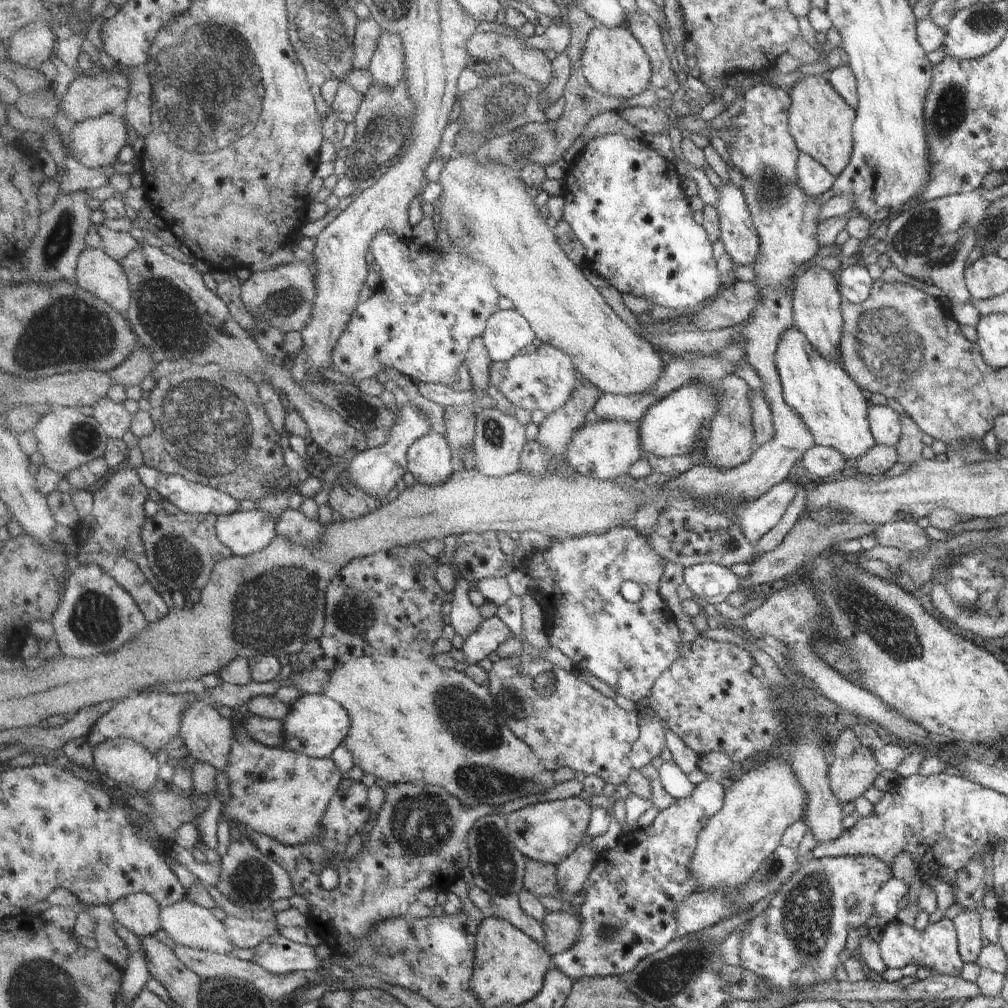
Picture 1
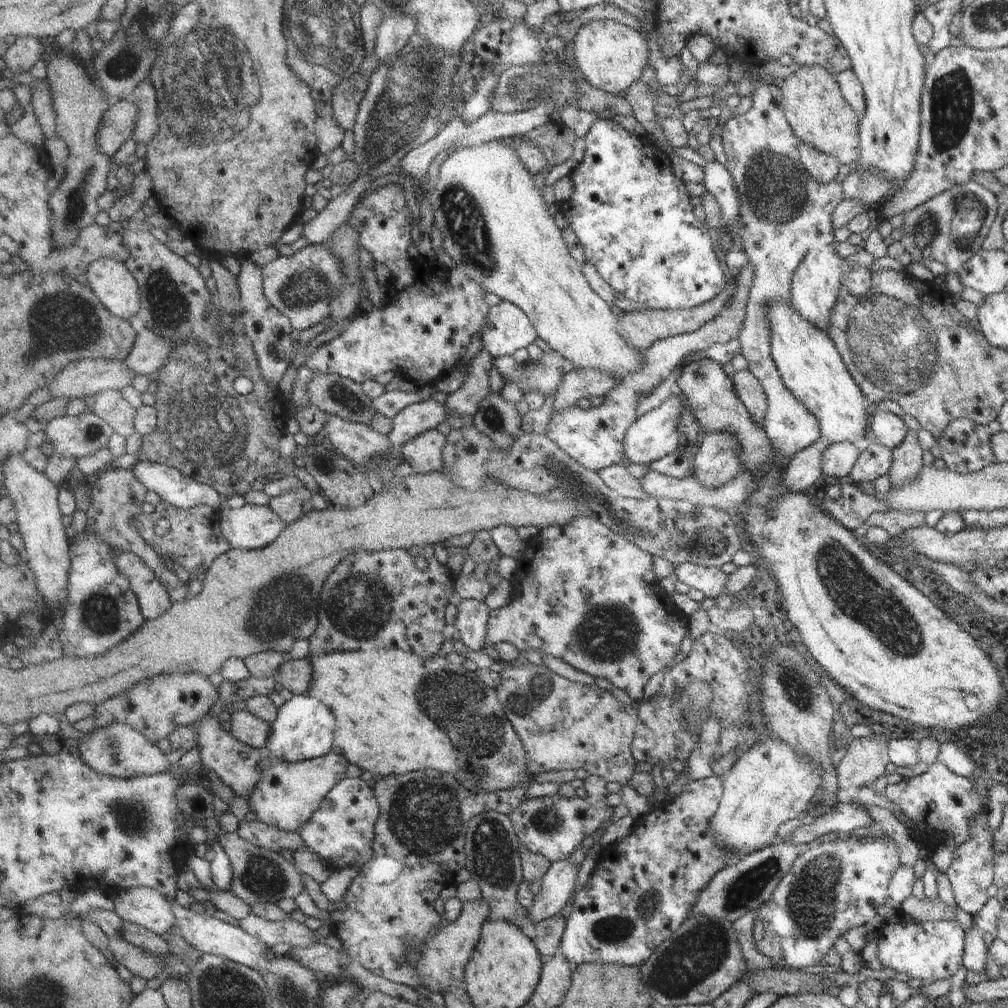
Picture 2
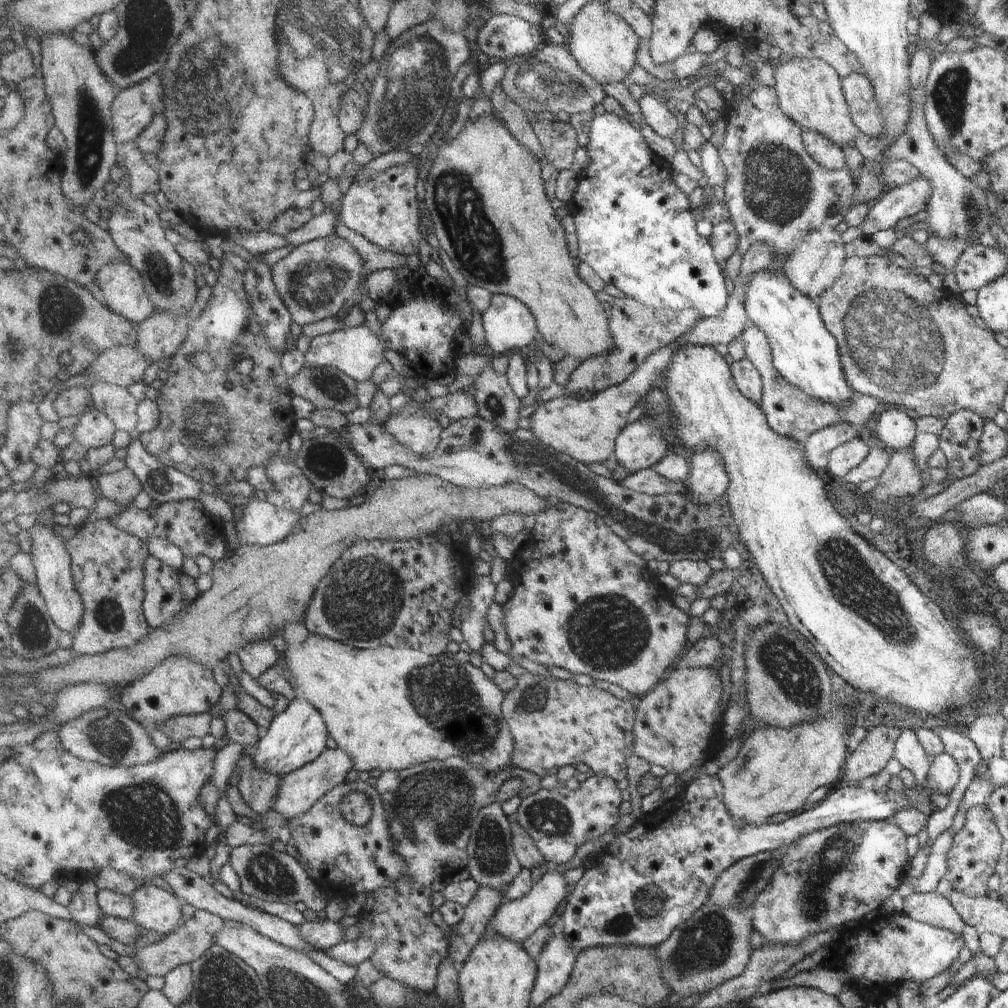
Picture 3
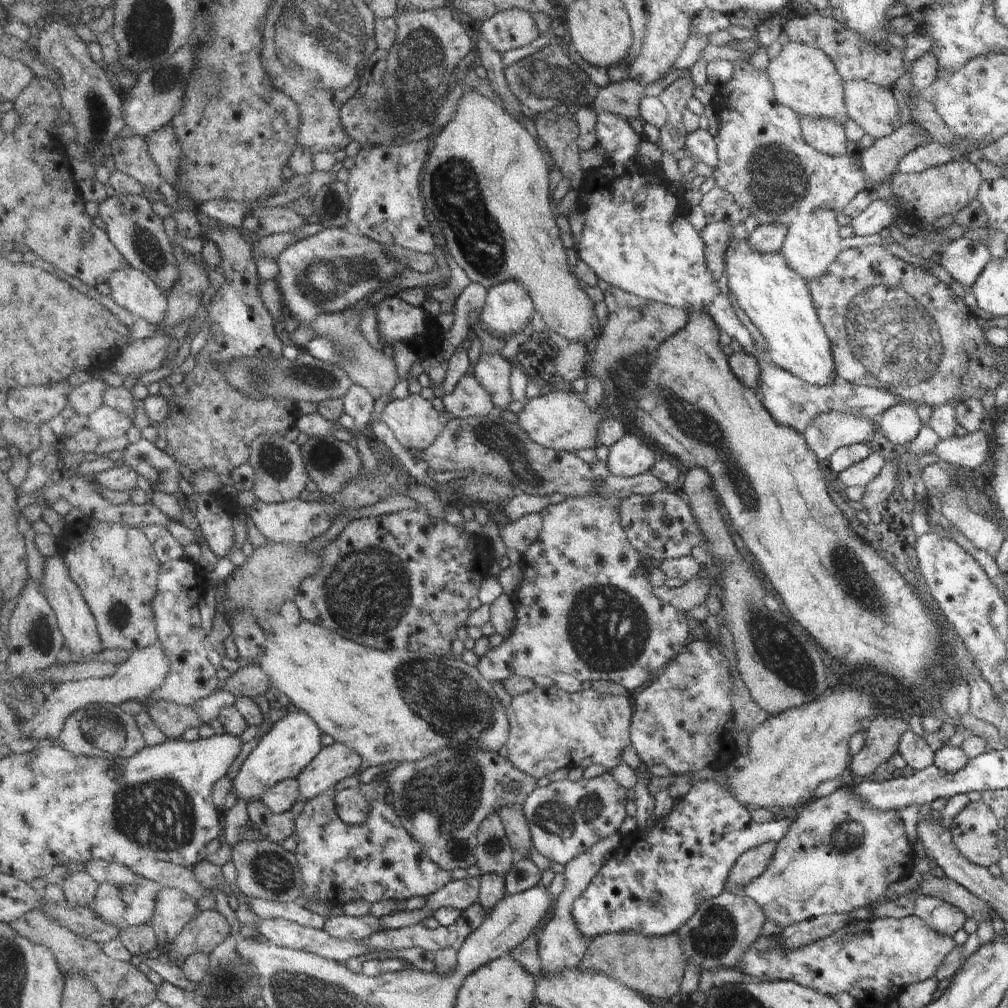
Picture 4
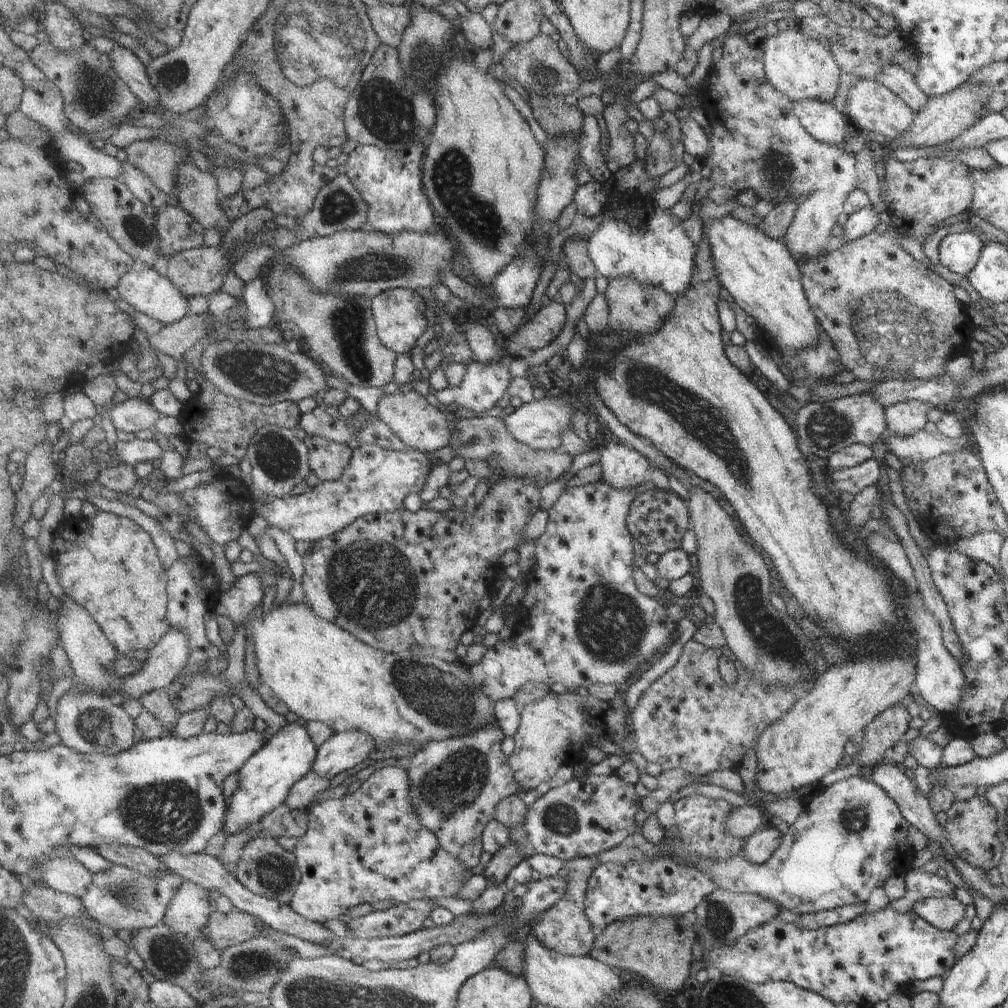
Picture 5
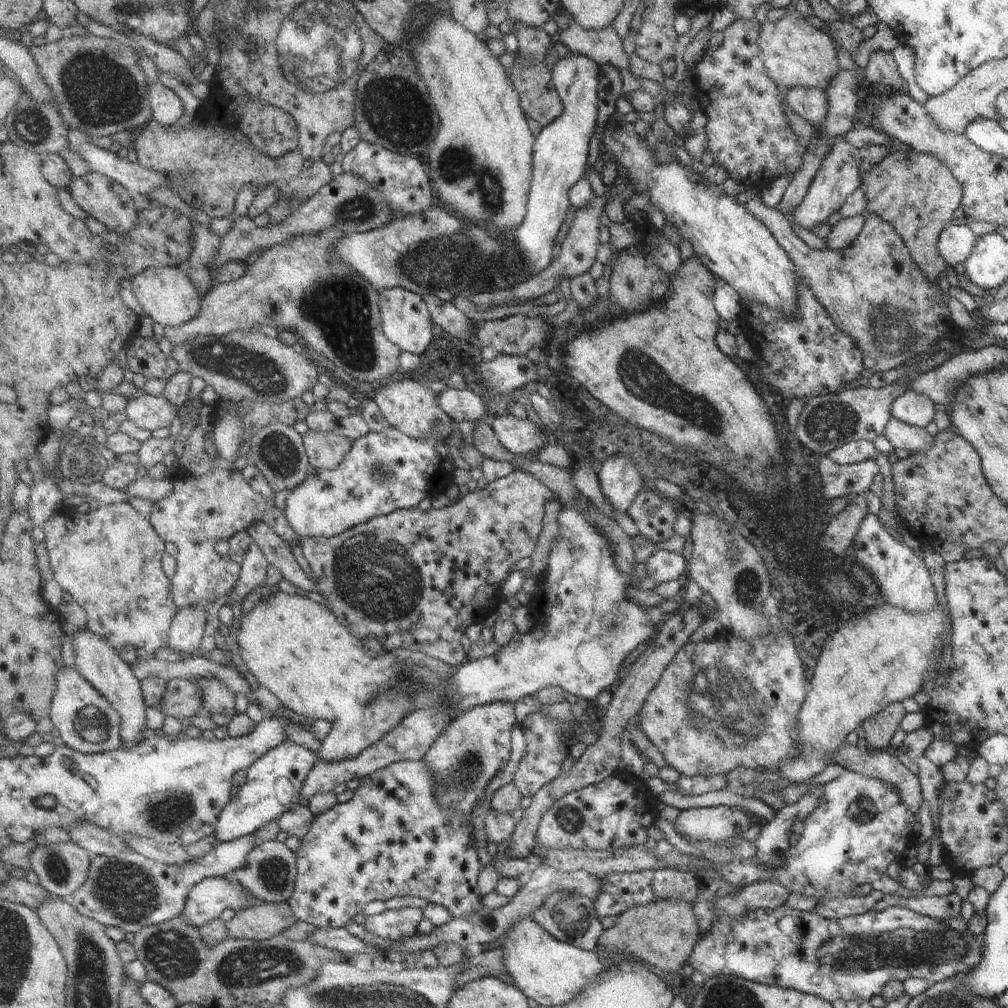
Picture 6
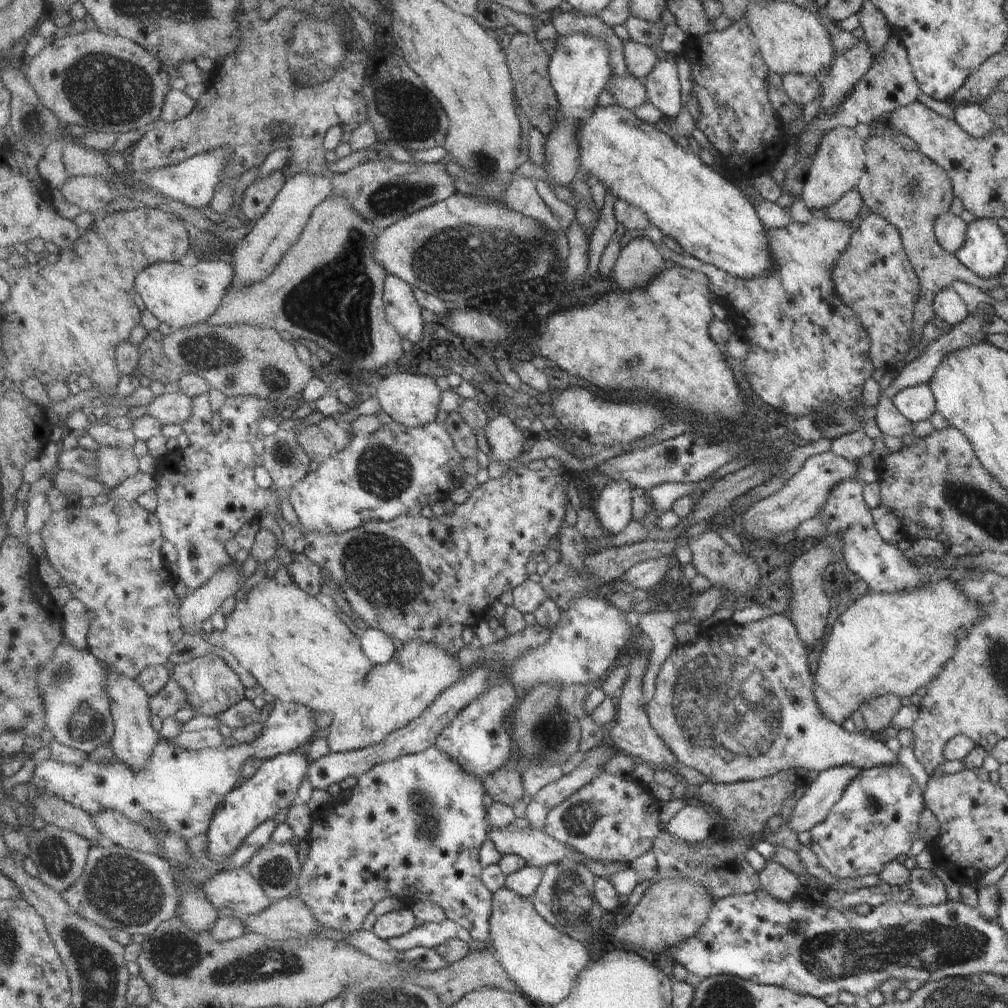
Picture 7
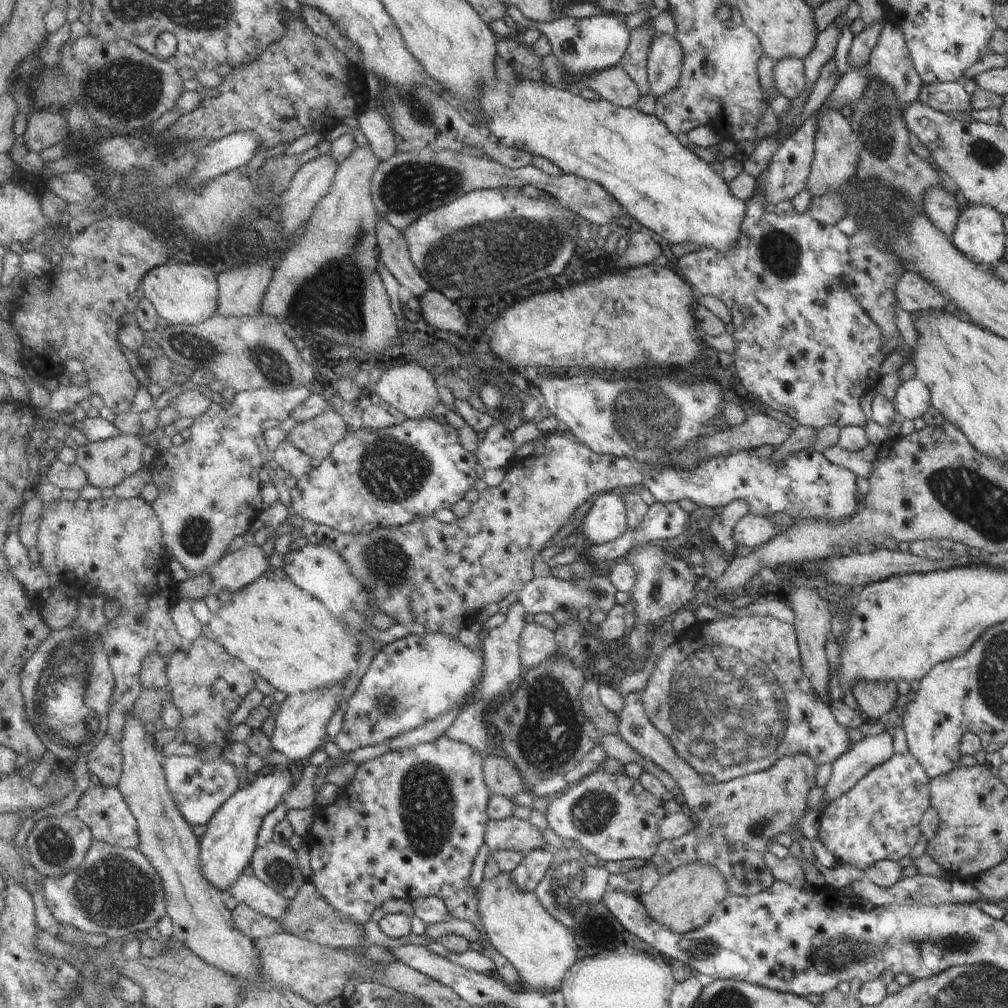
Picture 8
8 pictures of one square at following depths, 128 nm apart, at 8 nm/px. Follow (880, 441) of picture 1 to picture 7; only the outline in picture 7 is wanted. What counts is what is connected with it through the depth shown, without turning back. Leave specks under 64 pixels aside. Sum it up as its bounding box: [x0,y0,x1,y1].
[892,384,936,424]

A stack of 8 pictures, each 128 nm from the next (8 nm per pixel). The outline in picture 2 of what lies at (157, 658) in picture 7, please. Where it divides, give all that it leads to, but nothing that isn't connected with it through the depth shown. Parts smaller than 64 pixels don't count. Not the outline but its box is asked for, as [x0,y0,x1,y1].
[60,528,148,659]

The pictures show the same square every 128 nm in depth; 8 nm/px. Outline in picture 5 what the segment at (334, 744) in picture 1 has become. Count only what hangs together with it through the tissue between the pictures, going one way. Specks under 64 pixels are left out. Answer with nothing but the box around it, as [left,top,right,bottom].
[227,716,319,835]

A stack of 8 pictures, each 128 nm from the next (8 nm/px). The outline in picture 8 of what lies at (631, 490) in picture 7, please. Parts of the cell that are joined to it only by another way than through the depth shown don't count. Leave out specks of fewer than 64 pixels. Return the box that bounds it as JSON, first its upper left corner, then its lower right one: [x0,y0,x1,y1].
[581,491,631,544]

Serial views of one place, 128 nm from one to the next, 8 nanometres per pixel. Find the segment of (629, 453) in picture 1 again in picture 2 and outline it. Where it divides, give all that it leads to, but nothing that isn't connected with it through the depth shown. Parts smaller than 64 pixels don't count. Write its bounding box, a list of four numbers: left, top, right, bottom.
[546,266,754,473]

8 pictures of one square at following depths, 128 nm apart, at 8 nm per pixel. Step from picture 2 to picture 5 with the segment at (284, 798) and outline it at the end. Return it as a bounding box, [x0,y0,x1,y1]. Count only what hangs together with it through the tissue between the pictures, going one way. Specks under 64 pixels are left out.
[314,730,378,778]

